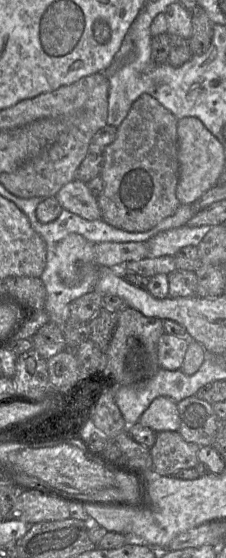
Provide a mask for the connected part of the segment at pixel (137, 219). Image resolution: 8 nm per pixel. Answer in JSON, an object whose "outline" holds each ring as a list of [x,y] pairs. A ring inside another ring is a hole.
{"outline":[[[142,94],[132,104],[126,118],[117,127],[116,139],[113,143],[108,145],[102,153],[104,158],[104,166],[100,173],[100,177],[103,181],[103,189],[100,195],[97,197],[98,206],[101,213],[101,219],[109,225],[121,229],[127,232],[145,232],[165,218],[171,216],[181,205],[176,197],[176,188],[179,182],[179,161],[178,161],[178,135],[177,126],[178,119],[168,109],[162,106],[154,97],[149,94]]]}

